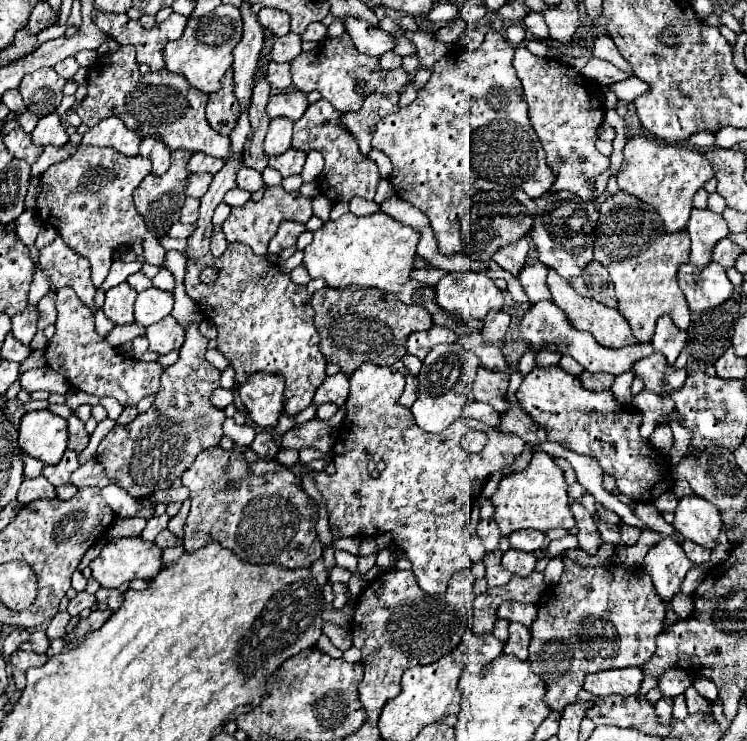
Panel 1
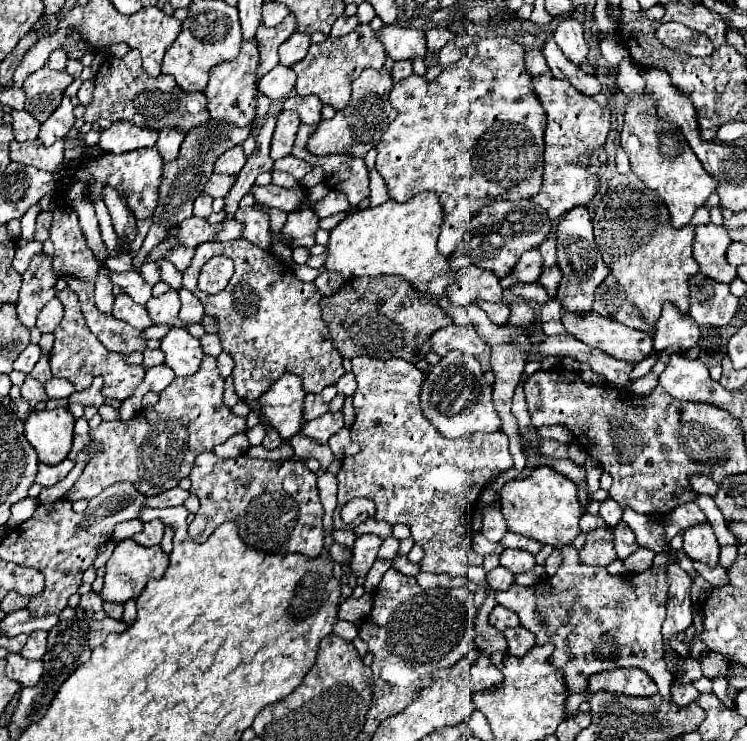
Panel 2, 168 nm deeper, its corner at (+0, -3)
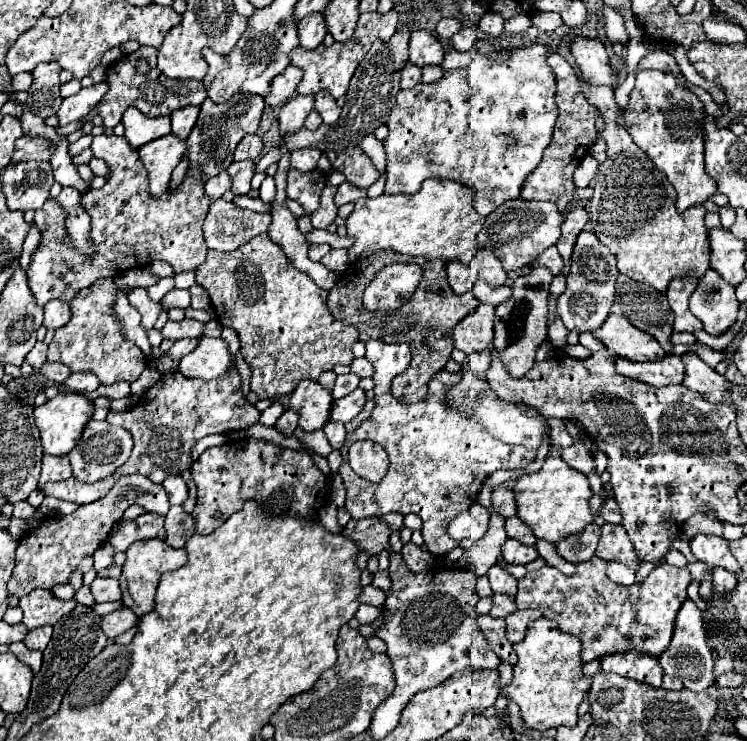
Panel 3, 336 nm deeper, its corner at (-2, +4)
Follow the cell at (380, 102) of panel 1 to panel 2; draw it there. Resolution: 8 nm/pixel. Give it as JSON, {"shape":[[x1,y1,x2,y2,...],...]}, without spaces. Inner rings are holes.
{"shape":[[386,67,378,69,364,69,358,79,352,81,352,97,348,107,340,109,330,121,322,121,316,129,316,133,308,139,306,151,310,155,356,155,364,157,382,137,386,127,396,117,396,109,390,105,390,89,392,89,392,77,386,71]]}

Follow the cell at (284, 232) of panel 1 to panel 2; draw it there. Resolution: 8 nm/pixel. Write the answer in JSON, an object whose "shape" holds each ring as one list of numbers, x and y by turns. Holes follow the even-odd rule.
{"shape":[[302,207,288,215,286,225,282,227,284,237,292,237,292,247,312,247,316,245,316,231,318,231,320,217,312,207]]}

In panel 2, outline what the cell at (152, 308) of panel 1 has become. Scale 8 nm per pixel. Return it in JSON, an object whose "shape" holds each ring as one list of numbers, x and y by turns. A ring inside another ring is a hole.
{"shape":[[174,289,166,291,160,297,152,297,146,303,146,309,150,311,150,317,154,319,154,323,172,323,178,325,178,311,180,311,180,299,178,293]]}

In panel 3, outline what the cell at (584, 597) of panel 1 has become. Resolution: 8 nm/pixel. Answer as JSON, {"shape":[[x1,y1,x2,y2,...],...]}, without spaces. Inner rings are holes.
{"shape":[[596,556,584,564,576,564,572,576,566,576,552,566,544,566,518,580,514,602,518,608,526,608,526,604,528,608,538,608,546,618,556,620,562,632,578,636,582,642,582,662,630,650,658,658,670,644,676,614,686,600,686,588,692,582,688,570,664,562,658,564,644,582,612,586,606,568,608,562]]}

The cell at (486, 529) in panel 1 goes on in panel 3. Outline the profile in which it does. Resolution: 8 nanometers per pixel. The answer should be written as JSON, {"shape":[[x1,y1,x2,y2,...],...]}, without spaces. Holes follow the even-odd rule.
{"shape":[[500,484,498,488,494,488,494,492,492,492,492,510,498,516,502,516,504,520,516,514,514,494,512,494,512,488,508,488,508,484]]}

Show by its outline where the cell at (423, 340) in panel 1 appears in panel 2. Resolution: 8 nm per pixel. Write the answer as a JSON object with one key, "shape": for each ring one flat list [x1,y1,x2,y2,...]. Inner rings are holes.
{"shape":[[474,323,466,325,466,327,458,327,458,325,448,325,442,327,440,331,436,331,432,335,432,349,438,355,446,355,450,351,460,351,466,355,480,355,486,349,486,341,478,335]]}

